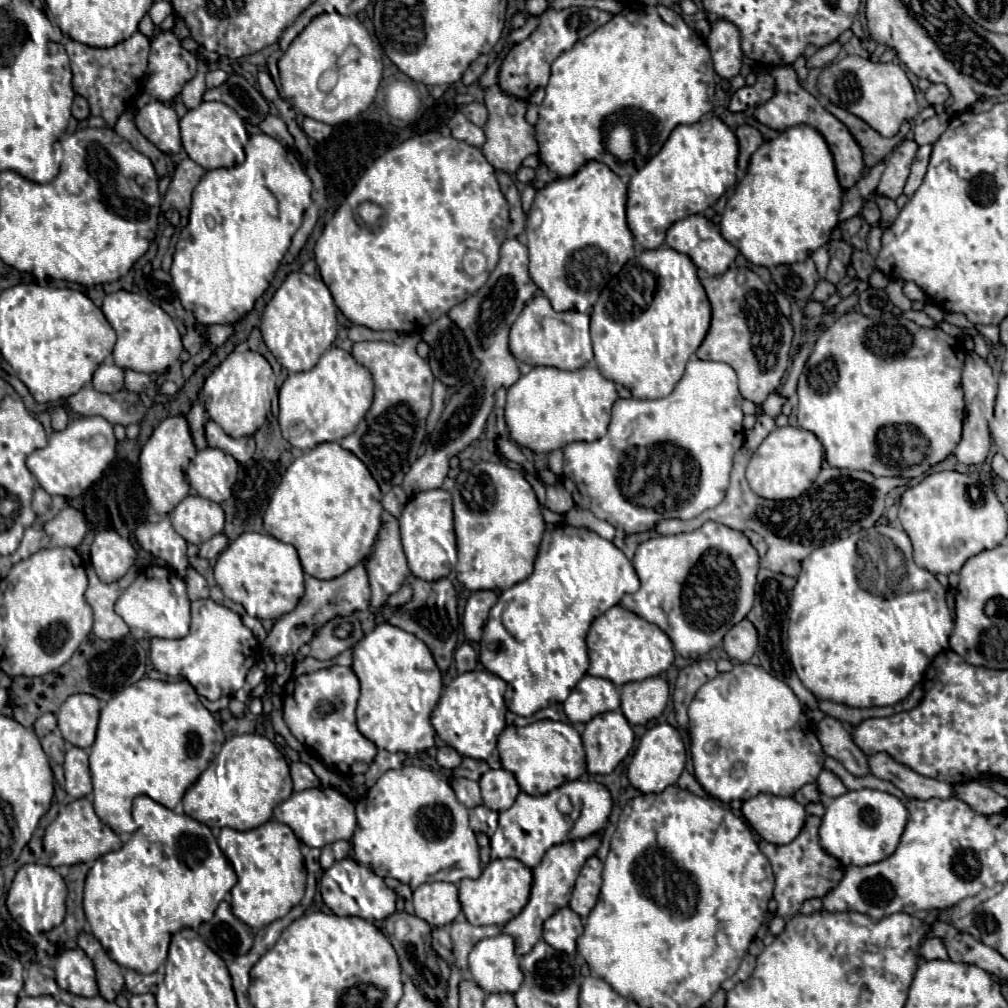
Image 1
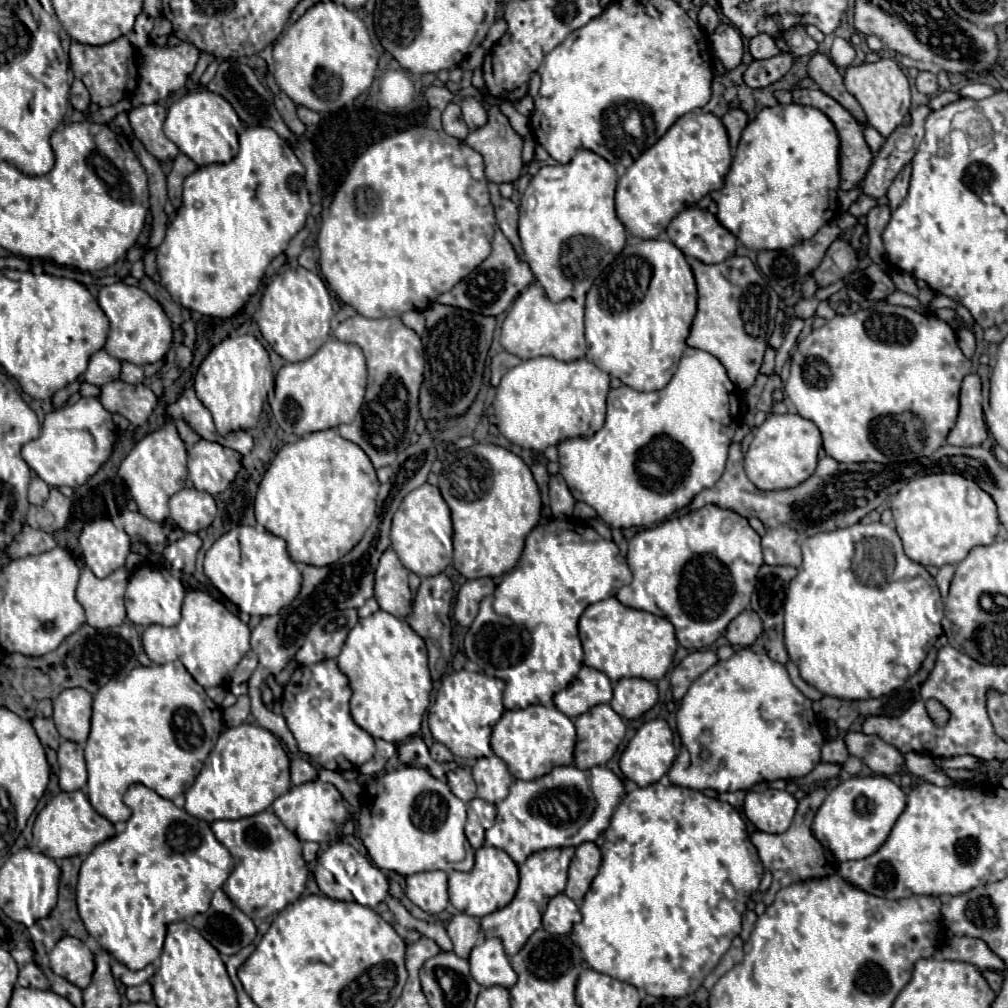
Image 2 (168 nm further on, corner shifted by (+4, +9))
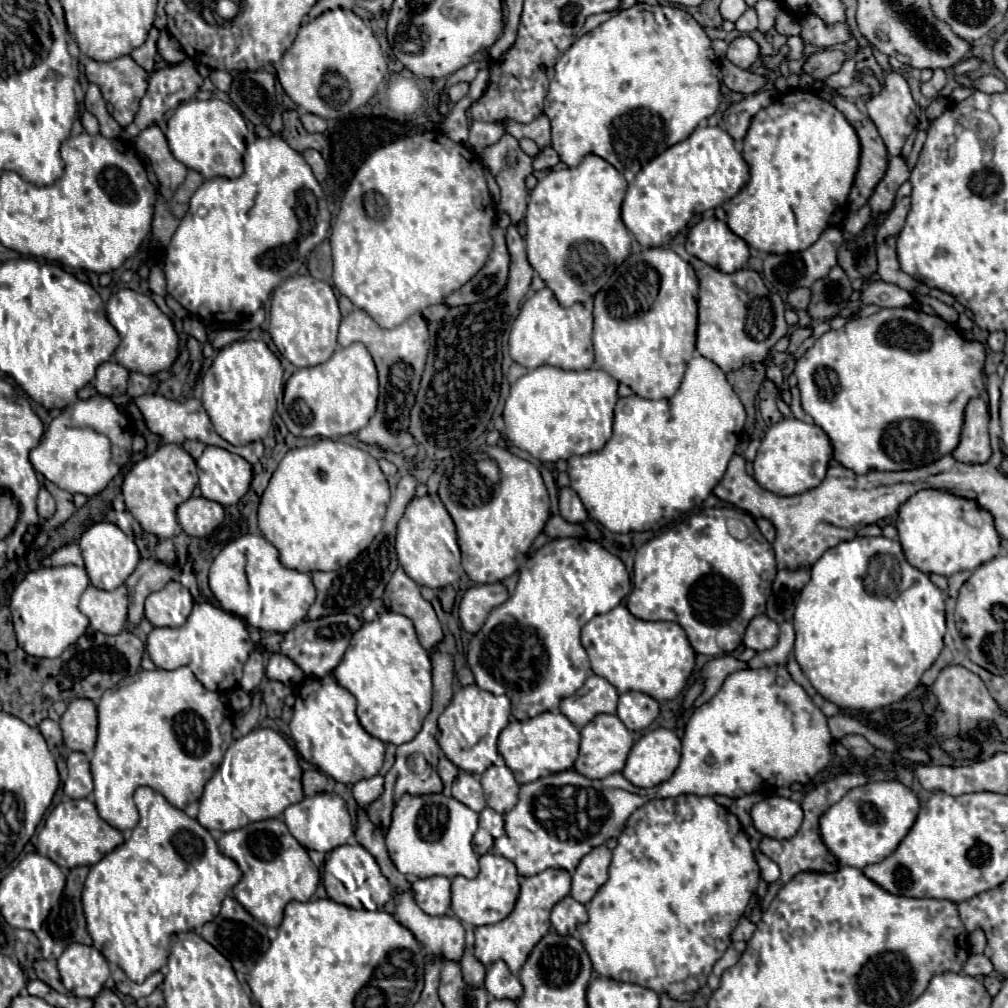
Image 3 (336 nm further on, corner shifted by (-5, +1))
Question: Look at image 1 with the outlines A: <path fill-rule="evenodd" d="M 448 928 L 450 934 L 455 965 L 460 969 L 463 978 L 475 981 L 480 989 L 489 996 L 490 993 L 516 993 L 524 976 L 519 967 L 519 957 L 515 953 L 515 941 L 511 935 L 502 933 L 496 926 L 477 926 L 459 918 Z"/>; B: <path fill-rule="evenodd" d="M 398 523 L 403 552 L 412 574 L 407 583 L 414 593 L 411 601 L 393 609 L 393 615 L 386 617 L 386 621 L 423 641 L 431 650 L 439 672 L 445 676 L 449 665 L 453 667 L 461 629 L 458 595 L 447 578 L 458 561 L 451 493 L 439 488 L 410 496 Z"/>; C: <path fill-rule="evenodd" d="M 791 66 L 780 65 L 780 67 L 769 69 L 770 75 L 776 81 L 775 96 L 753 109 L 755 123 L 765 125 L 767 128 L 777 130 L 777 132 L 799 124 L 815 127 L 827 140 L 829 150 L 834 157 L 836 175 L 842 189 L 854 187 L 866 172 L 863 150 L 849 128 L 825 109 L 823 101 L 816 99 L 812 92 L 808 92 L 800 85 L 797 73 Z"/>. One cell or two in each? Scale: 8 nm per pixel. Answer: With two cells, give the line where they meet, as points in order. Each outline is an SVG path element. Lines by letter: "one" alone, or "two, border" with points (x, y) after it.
A: two, border (501, 933), (481, 939), (469, 952), (467, 955), (468, 975)
B: two, border (412, 577), (422, 580), (446, 578)
C: one

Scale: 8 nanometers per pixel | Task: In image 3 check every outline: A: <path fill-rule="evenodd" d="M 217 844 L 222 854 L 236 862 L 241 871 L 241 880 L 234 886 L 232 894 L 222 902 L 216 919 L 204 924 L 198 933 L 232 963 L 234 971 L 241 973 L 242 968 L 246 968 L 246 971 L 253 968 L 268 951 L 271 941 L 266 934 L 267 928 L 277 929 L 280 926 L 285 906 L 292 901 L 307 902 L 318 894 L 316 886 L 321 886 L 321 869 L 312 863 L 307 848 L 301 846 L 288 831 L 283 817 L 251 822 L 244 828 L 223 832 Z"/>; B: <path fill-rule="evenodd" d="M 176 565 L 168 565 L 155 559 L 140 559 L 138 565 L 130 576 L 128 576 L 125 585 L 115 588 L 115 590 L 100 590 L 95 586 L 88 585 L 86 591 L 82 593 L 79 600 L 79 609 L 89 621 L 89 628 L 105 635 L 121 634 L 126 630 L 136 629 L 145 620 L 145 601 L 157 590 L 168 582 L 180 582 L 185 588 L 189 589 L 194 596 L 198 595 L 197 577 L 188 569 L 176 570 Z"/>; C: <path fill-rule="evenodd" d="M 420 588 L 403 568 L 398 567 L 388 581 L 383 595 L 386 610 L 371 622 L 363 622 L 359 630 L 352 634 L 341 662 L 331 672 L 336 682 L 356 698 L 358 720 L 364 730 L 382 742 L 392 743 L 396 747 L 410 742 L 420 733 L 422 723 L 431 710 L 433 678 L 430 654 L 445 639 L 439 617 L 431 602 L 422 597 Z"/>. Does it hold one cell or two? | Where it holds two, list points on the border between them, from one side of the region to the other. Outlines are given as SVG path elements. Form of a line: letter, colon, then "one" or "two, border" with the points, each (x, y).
A: two, border (230, 895), (249, 912), (267, 927)
B: two, border (125, 584), (128, 595), (126, 629)
C: two, border (386, 609), (389, 608), (392, 611), (401, 613), (411, 621), (419, 644), (429, 654)

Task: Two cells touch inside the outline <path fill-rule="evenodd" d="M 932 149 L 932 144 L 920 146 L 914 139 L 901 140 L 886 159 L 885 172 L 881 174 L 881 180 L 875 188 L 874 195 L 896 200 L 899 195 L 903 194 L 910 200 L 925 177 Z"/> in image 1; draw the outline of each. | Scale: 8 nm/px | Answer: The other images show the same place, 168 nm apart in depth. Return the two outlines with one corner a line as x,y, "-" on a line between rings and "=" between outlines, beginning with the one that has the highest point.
904,138
886,159
885,172
875,188
874,195
896,200
905,188
910,168
915,160
919,144
914,139
=
932,144
919,146
915,160
910,168
907,182
905,182
905,188
903,195
906,195
907,199
915,193
915,190
921,186
921,182
925,177
925,172
929,164
929,158
931,157
931,150
933,149

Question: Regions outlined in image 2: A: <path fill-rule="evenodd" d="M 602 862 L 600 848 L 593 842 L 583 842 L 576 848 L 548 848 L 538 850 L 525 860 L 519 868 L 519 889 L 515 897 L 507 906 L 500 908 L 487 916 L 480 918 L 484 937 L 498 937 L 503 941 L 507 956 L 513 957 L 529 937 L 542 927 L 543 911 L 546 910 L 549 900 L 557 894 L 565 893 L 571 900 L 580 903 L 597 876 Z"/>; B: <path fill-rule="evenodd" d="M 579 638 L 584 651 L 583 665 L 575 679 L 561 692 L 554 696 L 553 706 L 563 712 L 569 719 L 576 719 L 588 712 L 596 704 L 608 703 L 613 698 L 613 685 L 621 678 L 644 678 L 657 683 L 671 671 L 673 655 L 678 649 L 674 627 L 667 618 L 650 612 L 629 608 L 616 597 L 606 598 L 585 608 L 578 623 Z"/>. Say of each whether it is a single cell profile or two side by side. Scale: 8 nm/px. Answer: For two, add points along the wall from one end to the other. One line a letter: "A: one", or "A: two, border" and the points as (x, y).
A: two, border (576, 848), (568, 866), (564, 892)
B: two, border (583, 665), (589, 665), (601, 671), (612, 685)

